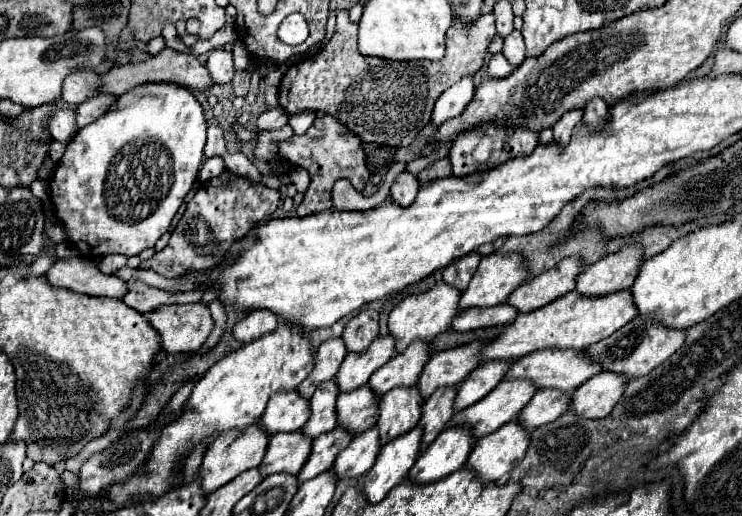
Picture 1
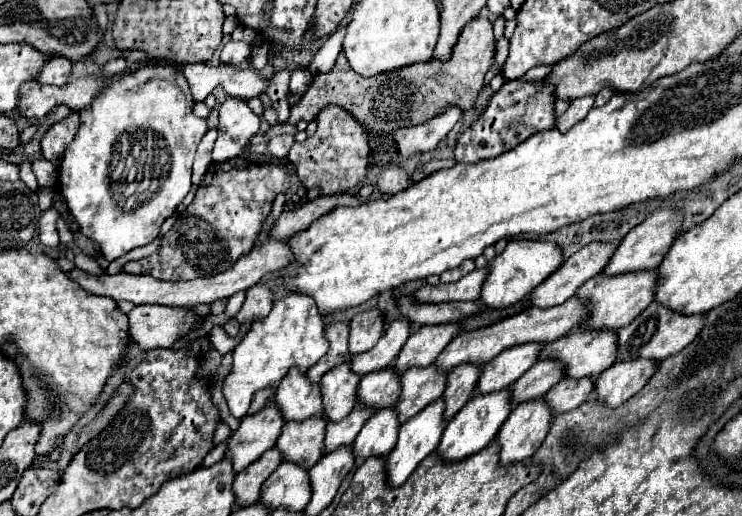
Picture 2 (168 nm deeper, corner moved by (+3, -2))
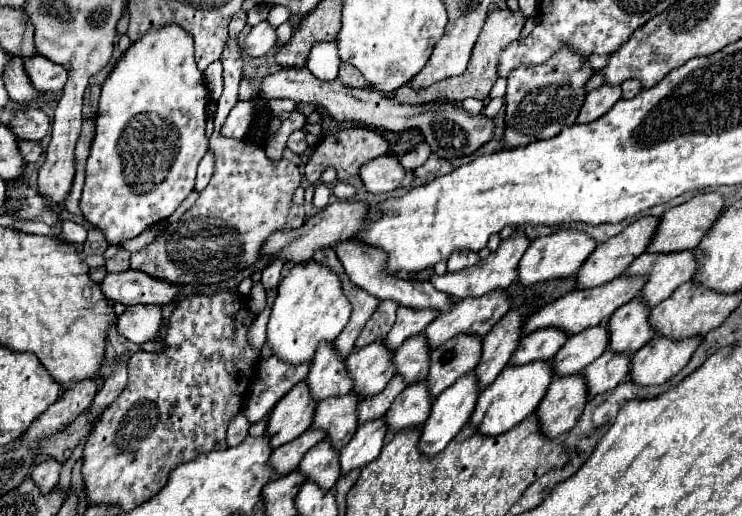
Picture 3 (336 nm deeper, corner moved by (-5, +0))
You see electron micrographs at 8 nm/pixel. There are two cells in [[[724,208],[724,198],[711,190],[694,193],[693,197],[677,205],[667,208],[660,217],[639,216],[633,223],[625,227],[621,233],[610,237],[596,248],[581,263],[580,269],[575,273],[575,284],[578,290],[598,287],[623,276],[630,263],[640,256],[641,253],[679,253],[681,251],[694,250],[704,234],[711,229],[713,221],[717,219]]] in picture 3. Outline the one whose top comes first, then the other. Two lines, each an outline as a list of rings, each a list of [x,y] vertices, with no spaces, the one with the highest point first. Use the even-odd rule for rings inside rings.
[[[711,190],[694,193],[686,203],[677,205],[677,207],[668,207],[659,217],[656,231],[645,252],[665,254],[694,250],[700,244],[704,234],[711,229],[713,221],[717,219],[723,208],[724,198]]]
[[[638,215],[635,221],[630,223],[628,227],[625,227],[621,233],[597,244],[594,251],[590,253],[584,263],[581,263],[580,269],[575,273],[575,284],[577,284],[578,290],[598,287],[603,285],[603,283],[618,278],[618,276],[623,276],[623,272],[630,266],[630,263],[632,263],[636,257],[640,256],[641,253],[645,253],[650,239],[652,239],[654,231],[656,231],[658,221],[658,216],[641,217]]]

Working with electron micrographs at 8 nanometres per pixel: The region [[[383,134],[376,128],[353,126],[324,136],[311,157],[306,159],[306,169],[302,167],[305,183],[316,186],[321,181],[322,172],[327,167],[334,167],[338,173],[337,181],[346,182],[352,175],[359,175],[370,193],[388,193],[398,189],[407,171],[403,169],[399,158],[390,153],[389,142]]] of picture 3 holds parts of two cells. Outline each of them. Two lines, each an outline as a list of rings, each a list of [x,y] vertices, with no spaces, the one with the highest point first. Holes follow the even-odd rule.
[[[353,126],[348,129],[340,129],[336,133],[326,135],[316,145],[314,153],[306,159],[306,169],[302,167],[302,174],[307,185],[316,186],[320,183],[322,172],[327,167],[334,167],[338,173],[337,181],[346,182],[352,175],[359,175],[362,166],[369,163],[371,159],[389,154],[389,142],[383,135],[382,131],[376,128],[365,126]]]
[[[384,154],[362,166],[359,177],[370,193],[388,193],[402,185],[406,170],[395,155]]]

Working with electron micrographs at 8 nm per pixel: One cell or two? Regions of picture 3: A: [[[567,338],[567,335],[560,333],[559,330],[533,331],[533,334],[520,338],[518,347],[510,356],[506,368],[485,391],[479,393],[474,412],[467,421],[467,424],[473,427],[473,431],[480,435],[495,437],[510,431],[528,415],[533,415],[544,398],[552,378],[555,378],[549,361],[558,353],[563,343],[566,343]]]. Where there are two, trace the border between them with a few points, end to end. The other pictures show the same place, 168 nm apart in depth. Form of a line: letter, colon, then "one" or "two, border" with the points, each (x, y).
A: two, border (548, 362), (534, 361), (527, 365), (507, 366)

